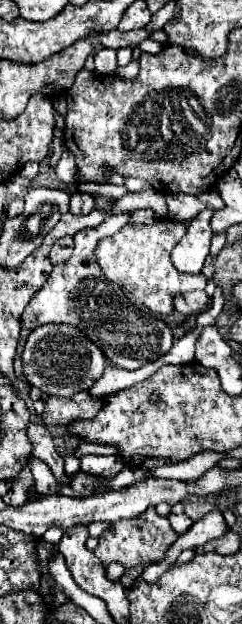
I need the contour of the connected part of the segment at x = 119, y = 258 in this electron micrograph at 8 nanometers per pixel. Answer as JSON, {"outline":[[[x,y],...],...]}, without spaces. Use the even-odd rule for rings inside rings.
{"outline":[[[157,221],[155,225],[127,225],[113,237],[99,241],[95,255],[111,283],[127,289],[135,295],[136,305],[153,313],[169,315],[173,311],[173,297],[189,289],[205,289],[207,279],[203,275],[179,273],[169,255],[179,239],[185,235],[185,227],[179,221]]]}

